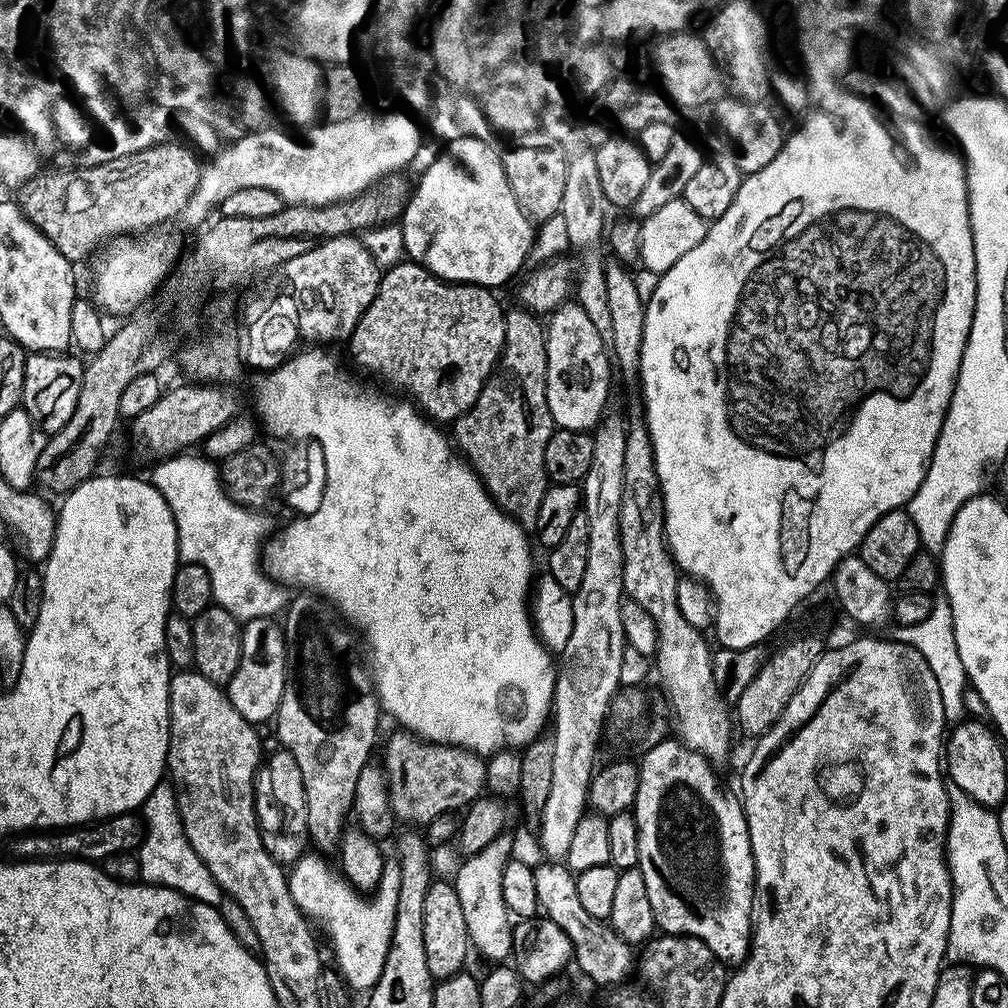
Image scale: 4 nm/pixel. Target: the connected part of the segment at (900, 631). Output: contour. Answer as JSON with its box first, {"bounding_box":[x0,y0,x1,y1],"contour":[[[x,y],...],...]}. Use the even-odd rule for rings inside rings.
{"bounding_box":[892,590,968,722],"contour":[[[942,590],[936,592],[932,596],[930,614],[912,626],[897,625],[893,629],[895,632],[892,632],[892,638],[910,645],[911,648],[918,650],[922,658],[926,659],[926,664],[930,666],[930,670],[937,679],[945,721],[958,722],[966,714],[963,708],[963,690],[968,685],[967,676],[965,667],[962,666],[961,655],[958,653],[957,638],[954,636],[953,610],[950,608],[948,595]]]}

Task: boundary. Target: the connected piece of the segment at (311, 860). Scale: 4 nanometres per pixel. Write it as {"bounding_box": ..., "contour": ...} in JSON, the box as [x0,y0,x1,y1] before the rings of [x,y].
{"bounding_box":[287,850,398,990],"contour":[[[312,850],[291,865],[287,873],[290,894],[296,905],[304,911],[313,925],[324,924],[332,952],[336,955],[335,967],[349,989],[371,990],[382,978],[386,966],[386,954],[390,950],[391,935],[386,934],[386,912],[384,903],[388,900],[389,913],[398,910],[398,894],[390,891],[387,883],[381,882],[376,891],[367,896],[356,891],[344,877],[339,867],[332,864],[319,851]]]}

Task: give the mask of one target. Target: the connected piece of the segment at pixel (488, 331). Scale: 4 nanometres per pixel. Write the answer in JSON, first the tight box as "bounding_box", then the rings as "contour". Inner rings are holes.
{"bounding_box":[347,262,505,422],"contour":[[[401,262],[387,269],[383,273],[380,285],[374,300],[367,306],[366,312],[362,314],[361,320],[353,329],[350,339],[347,341],[348,348],[352,351],[352,356],[356,359],[356,364],[360,368],[365,368],[368,372],[373,372],[376,376],[381,376],[388,384],[393,384],[396,388],[401,388],[403,395],[411,399],[412,403],[433,422],[455,422],[464,412],[468,412],[470,406],[474,404],[478,394],[492,369],[496,367],[496,361],[500,359],[500,352],[504,349],[504,313],[505,309],[500,308],[496,301],[497,293],[490,288],[481,288],[474,284],[458,284],[455,282],[445,282],[439,276],[432,275],[428,269],[415,262]]]}

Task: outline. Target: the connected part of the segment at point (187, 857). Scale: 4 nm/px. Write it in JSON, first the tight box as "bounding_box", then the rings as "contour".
{"bounding_box":[140,782,222,906],"contour":[[[162,782],[154,786],[154,790],[142,805],[144,822],[144,841],[140,843],[140,880],[146,884],[156,884],[160,888],[169,888],[182,893],[192,900],[213,906],[219,905],[222,893],[218,882],[214,882],[214,874],[206,870],[202,858],[194,854],[194,846],[186,838],[186,830],[182,826],[182,818],[176,801],[176,789],[171,783]]]}

